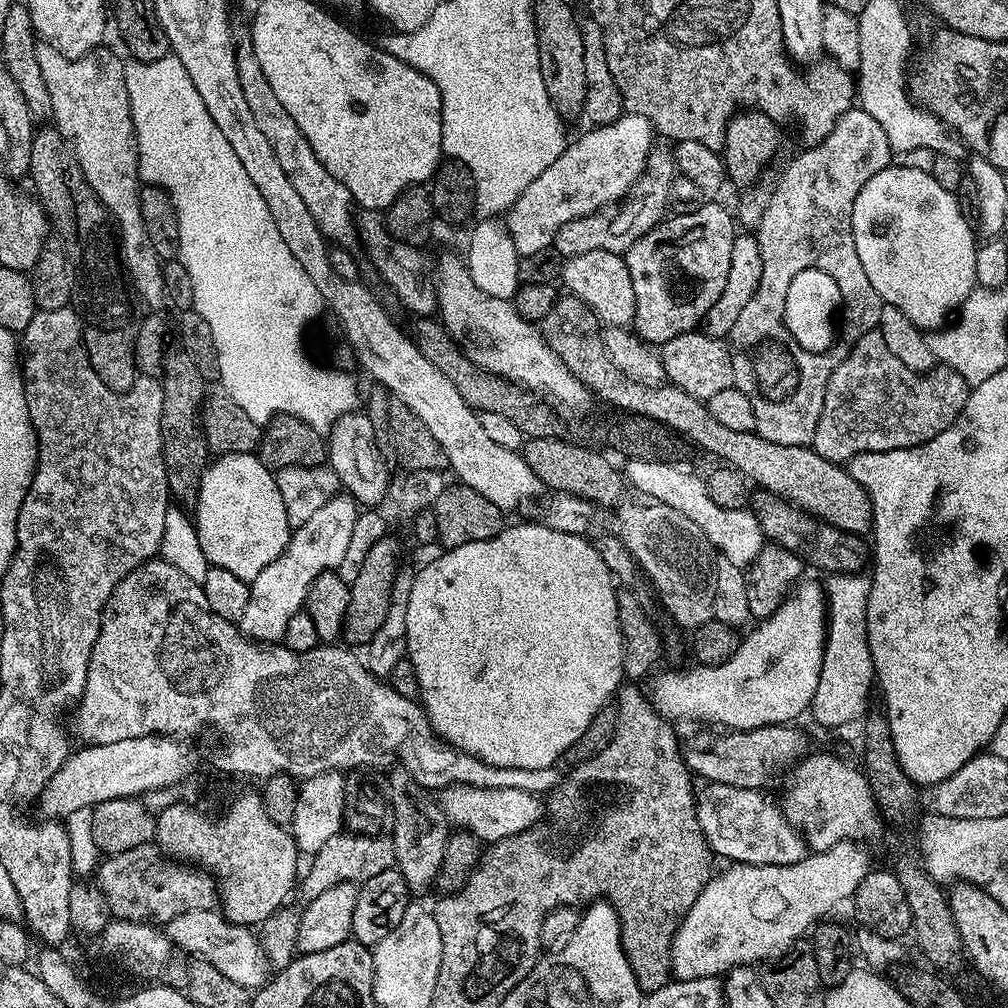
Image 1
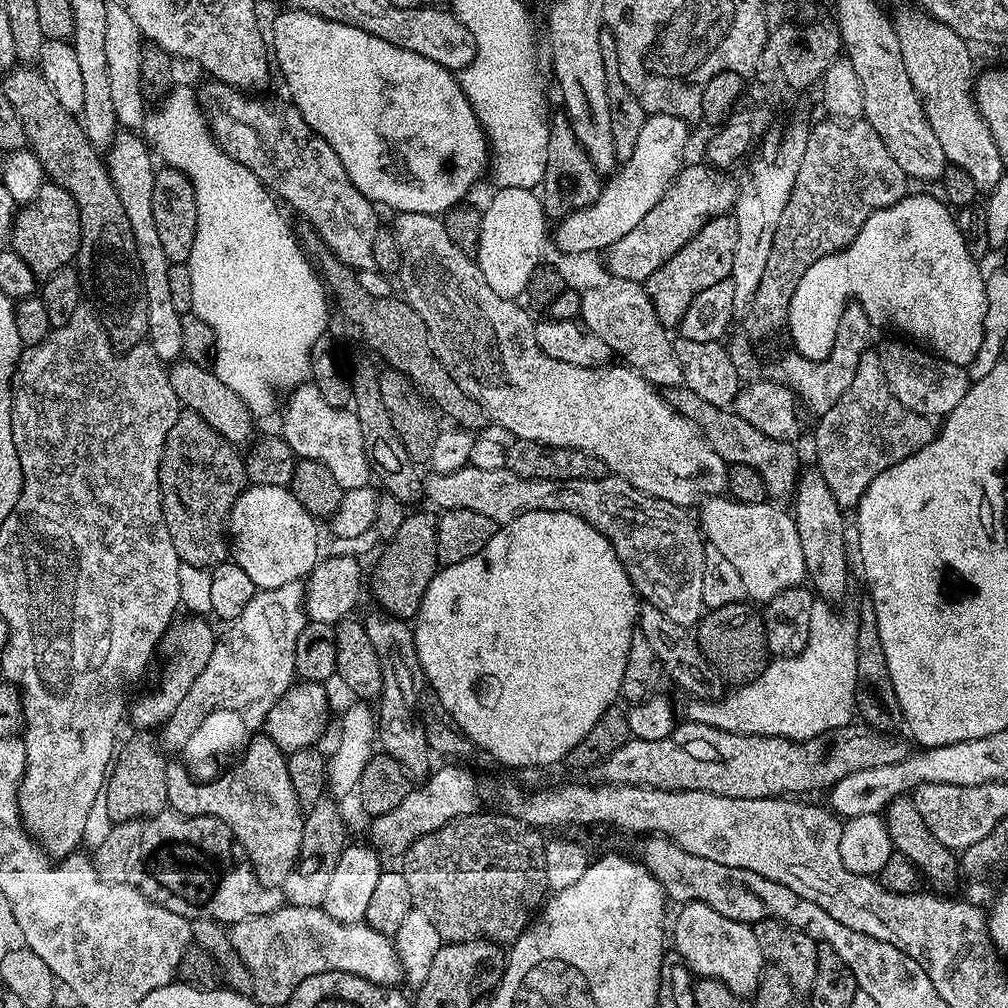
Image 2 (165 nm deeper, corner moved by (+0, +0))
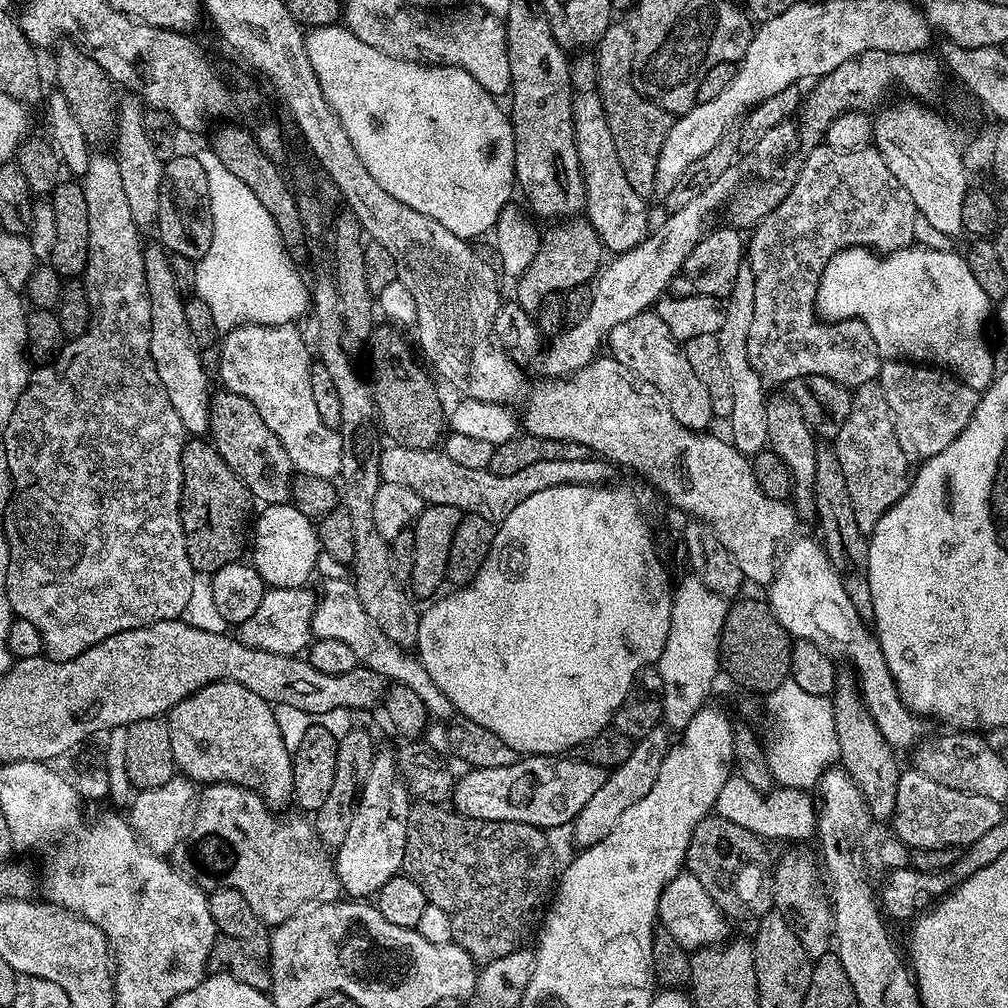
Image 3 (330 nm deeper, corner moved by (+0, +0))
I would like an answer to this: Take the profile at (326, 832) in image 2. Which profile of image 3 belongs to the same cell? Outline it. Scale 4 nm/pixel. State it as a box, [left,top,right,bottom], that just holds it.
[314,728,378,850]

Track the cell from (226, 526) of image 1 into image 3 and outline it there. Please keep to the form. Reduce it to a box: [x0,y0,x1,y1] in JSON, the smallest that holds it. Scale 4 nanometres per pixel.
[250,503,322,588]

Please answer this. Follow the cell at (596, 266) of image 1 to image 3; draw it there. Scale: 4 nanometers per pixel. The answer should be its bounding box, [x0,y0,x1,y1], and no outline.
[606,311,714,433]

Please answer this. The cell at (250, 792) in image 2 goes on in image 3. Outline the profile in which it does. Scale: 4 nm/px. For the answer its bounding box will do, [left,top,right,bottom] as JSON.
[166,680,292,809]

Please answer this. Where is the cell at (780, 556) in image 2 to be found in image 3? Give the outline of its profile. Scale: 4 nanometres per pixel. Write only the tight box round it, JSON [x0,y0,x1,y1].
[766,536,926,750]

